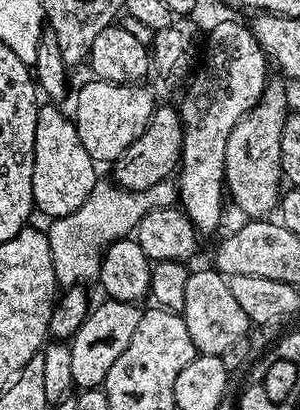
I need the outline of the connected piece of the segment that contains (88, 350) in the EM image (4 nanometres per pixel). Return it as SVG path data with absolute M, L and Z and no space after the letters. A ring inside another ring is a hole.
M104 301L78 324L77 331L69 342L73 385L83 390L90 390L96 386L104 387L107 372L111 372L115 360L119 360L123 348L131 344L131 336L135 336L135 328L139 328L139 320L143 313L142 307L132 302Z

